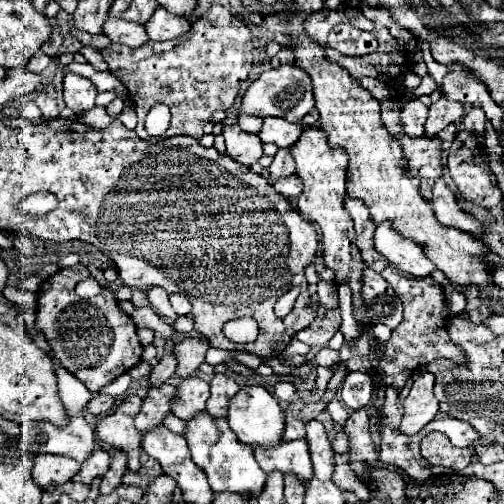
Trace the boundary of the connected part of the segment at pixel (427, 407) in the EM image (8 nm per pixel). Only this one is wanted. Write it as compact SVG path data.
M422 373L408 397L404 399L404 415L400 423L400 431L404 435L416 435L424 425L428 425L438 415L438 399L432 393L434 387L434 375Z

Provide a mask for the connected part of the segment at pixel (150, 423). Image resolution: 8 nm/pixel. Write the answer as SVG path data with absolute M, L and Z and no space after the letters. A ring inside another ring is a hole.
M166 383L164 387L150 387L148 397L142 403L140 413L134 417L136 429L148 431L152 427L164 425L164 417L172 409L172 395L176 395L176 385Z

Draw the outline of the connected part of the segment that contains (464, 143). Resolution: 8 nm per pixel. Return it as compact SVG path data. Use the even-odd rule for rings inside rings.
M476 107L468 109L468 113L458 123L460 131L458 131L458 135L452 141L452 147L448 151L448 169L450 169L450 175L456 181L458 189L462 191L462 197L466 201L478 203L482 207L494 207L494 205L502 203L502 191L500 191L498 181L488 165L488 155L484 153L486 151L484 123L486 123L486 117L484 117L482 109L476 109Z

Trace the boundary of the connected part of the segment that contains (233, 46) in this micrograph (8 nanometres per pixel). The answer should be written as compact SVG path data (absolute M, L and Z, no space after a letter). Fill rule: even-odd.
M216 7L214 13L196 21L192 29L178 39L148 41L140 49L110 45L102 51L102 55L110 73L120 77L136 101L138 121L146 119L146 113L154 103L164 103L172 111L172 125L166 135L190 135L200 139L204 135L204 123L210 115L214 111L226 111L234 105L240 85L250 75L254 61L252 51L250 29L224 7ZM152 45L158 45L158 51Z

